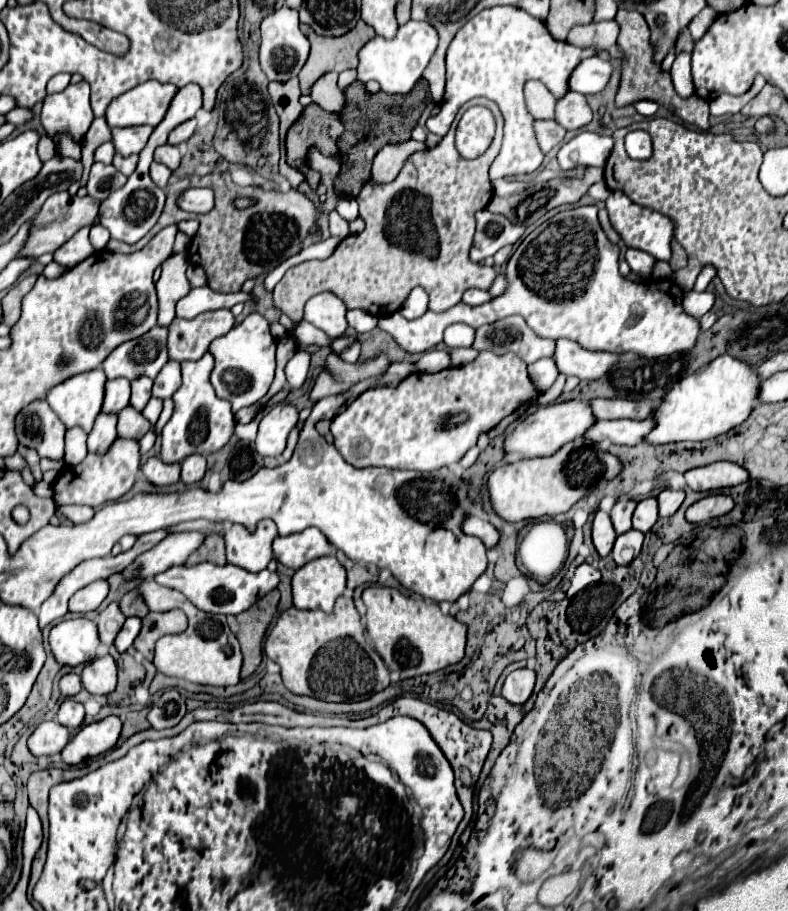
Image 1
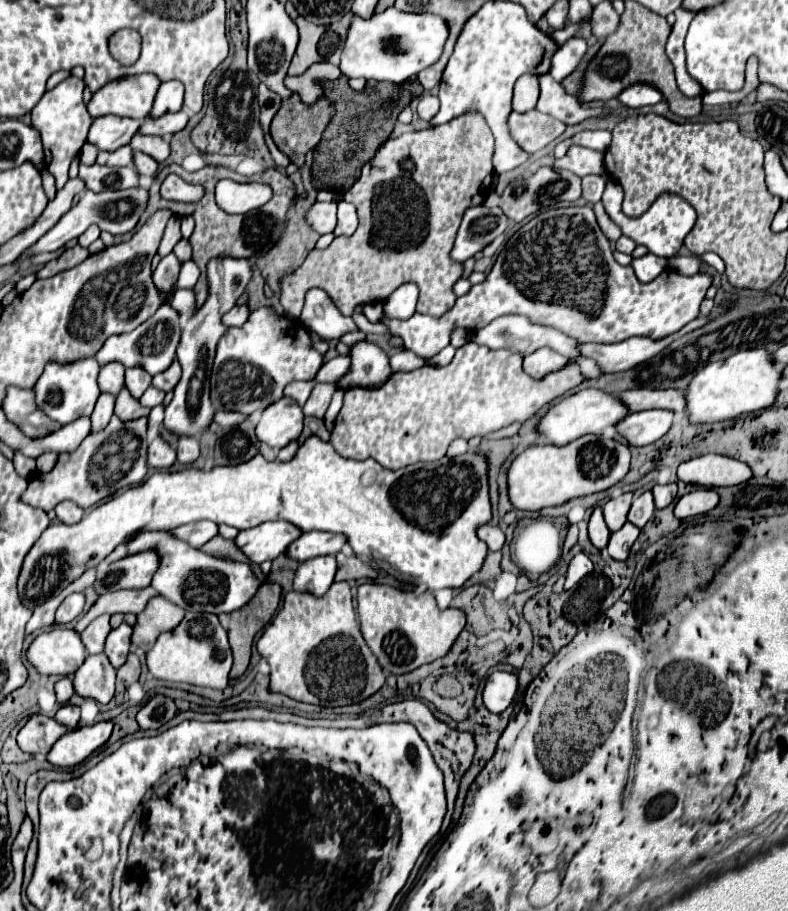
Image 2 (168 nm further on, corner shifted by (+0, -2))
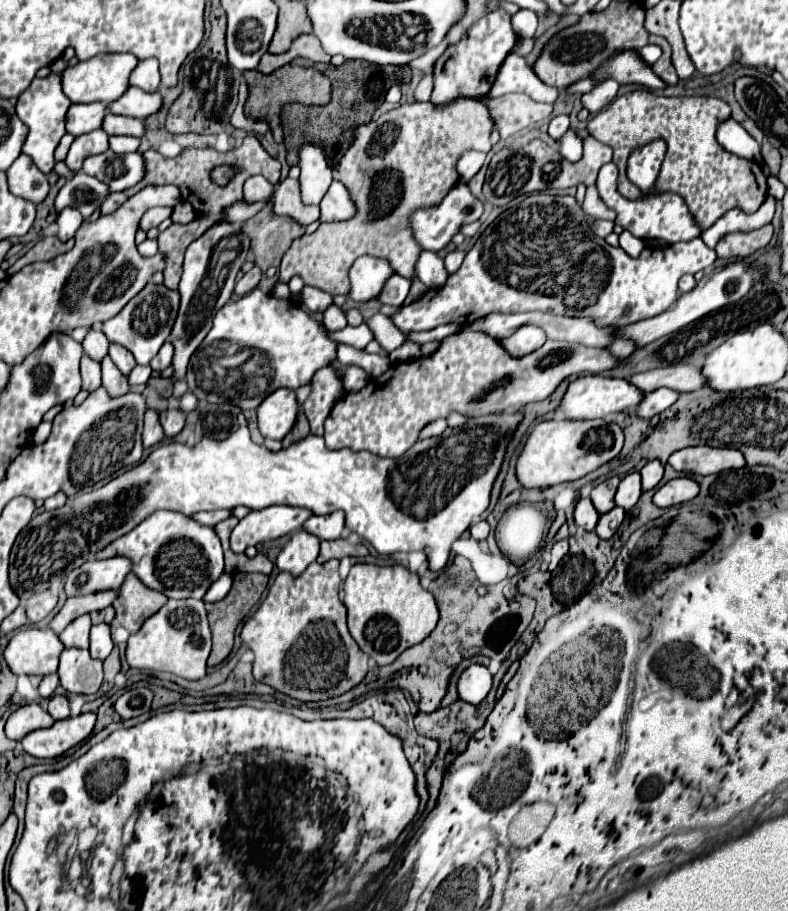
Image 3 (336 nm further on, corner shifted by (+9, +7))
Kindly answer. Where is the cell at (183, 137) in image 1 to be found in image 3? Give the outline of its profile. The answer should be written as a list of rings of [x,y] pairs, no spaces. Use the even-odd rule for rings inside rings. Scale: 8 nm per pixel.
[[[129,87],[123,97],[119,97],[115,103],[109,105],[109,113],[113,115],[125,115],[125,117],[137,117],[147,119],[155,115],[163,107],[161,93],[147,93],[137,87]]]

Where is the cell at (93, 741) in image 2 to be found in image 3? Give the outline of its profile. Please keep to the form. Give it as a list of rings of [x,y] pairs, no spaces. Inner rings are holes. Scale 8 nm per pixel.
[[[81,713],[77,717],[67,717],[63,721],[55,721],[53,727],[37,729],[27,739],[23,739],[23,749],[39,759],[53,759],[63,755],[67,749],[81,743],[91,735],[95,727],[95,713]]]

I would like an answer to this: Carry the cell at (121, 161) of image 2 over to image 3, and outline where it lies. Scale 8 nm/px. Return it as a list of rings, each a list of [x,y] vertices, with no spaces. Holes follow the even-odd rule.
[[[97,129],[97,131],[91,131],[87,135],[81,135],[73,141],[65,163],[73,173],[77,173],[87,155],[97,155],[97,153],[103,153],[107,149],[109,149],[109,135],[103,129]]]

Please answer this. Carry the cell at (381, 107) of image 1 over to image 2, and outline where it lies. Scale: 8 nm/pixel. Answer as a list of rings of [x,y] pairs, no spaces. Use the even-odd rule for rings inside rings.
[[[340,76],[332,82],[324,82],[326,96],[332,98],[336,114],[332,116],[328,128],[324,130],[322,140],[318,142],[320,146],[314,148],[312,184],[316,188],[346,192],[346,188],[358,180],[364,162],[368,162],[374,156],[376,148],[380,148],[380,144],[390,136],[400,110],[406,108],[410,100],[416,96],[414,84],[416,80],[408,80],[402,84],[368,80],[364,90],[356,92],[348,86],[346,76]]]

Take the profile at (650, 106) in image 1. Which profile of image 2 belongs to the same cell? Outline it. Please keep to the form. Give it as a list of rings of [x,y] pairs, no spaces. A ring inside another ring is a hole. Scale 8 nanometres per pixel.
[[[638,82],[638,84],[632,84],[632,88],[624,88],[616,96],[616,100],[628,108],[642,108],[642,106],[650,106],[650,104],[660,102],[662,92],[650,84],[646,86],[644,82]]]

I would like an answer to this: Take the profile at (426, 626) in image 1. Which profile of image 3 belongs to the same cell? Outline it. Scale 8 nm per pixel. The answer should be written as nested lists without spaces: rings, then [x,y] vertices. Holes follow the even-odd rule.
[[[359,563],[353,565],[343,583],[343,603],[347,607],[347,623],[353,639],[377,665],[393,663],[407,647],[427,639],[439,621],[435,597],[425,591],[419,577],[401,565],[377,567]]]

